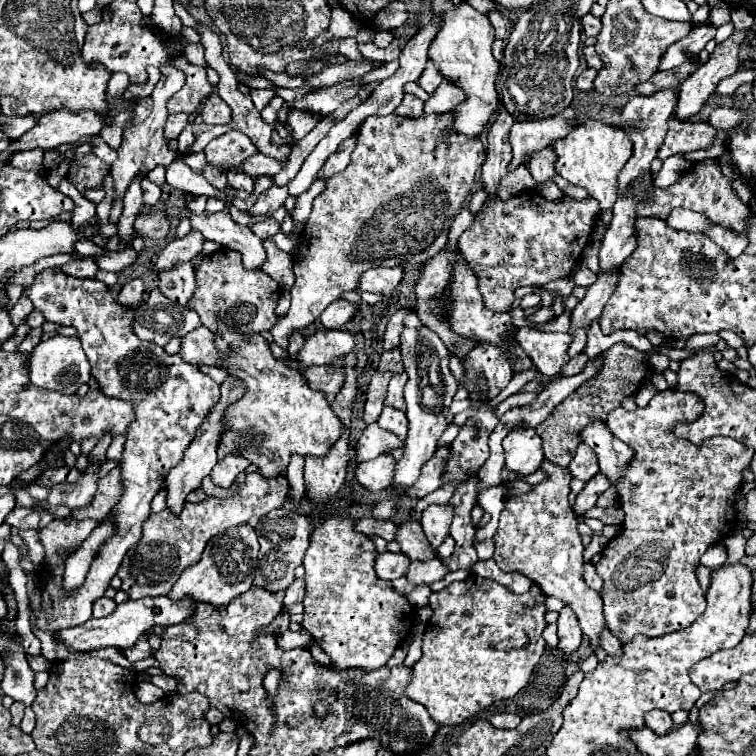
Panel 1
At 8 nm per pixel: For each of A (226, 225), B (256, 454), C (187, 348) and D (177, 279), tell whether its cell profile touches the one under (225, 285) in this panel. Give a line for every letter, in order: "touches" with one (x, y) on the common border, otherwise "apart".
A: touches (241, 258)
B: touches (233, 328)
C: touches (207, 327)
D: touches (195, 287)

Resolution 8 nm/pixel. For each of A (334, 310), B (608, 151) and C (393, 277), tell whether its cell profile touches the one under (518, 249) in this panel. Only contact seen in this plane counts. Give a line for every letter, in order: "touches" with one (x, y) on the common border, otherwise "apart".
A: apart
B: touches (596, 200)
C: apart

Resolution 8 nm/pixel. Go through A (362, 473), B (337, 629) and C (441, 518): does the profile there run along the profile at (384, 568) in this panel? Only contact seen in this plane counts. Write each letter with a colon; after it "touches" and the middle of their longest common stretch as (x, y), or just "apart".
A: apart
B: touches (376, 571)
C: apart

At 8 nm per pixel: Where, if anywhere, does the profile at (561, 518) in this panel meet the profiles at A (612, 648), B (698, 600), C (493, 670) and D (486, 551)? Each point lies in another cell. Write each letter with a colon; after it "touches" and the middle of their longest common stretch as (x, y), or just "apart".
A: touches (599, 636)
B: touches (602, 610)
C: touches (540, 588)
D: touches (494, 547)

